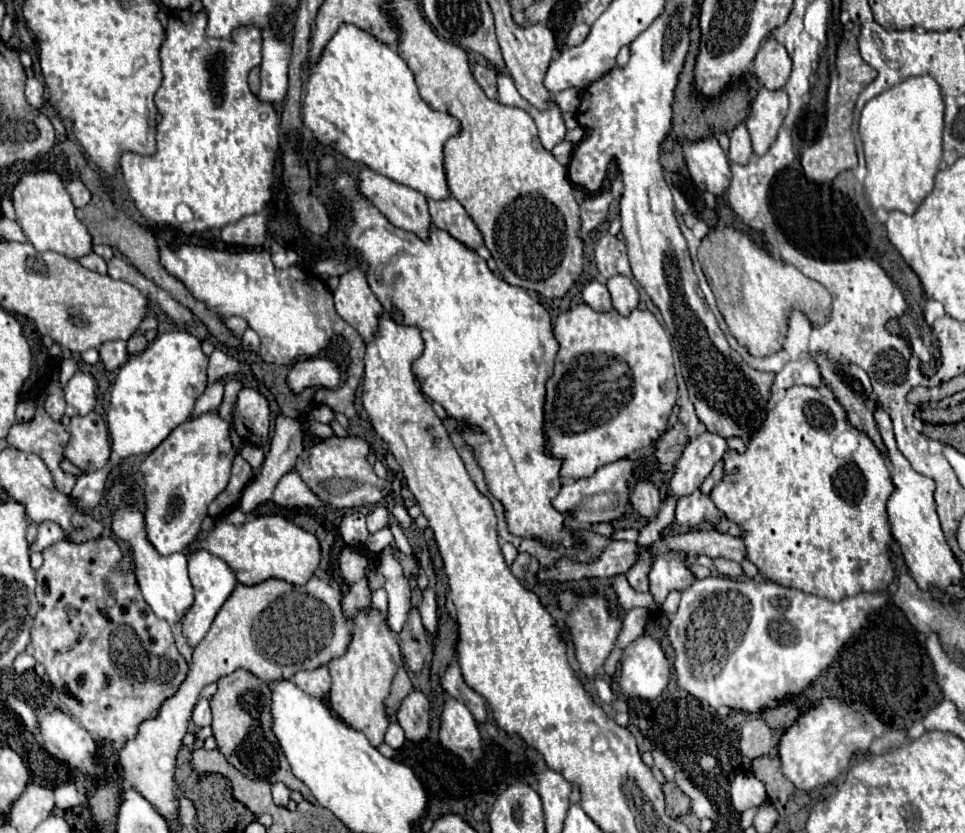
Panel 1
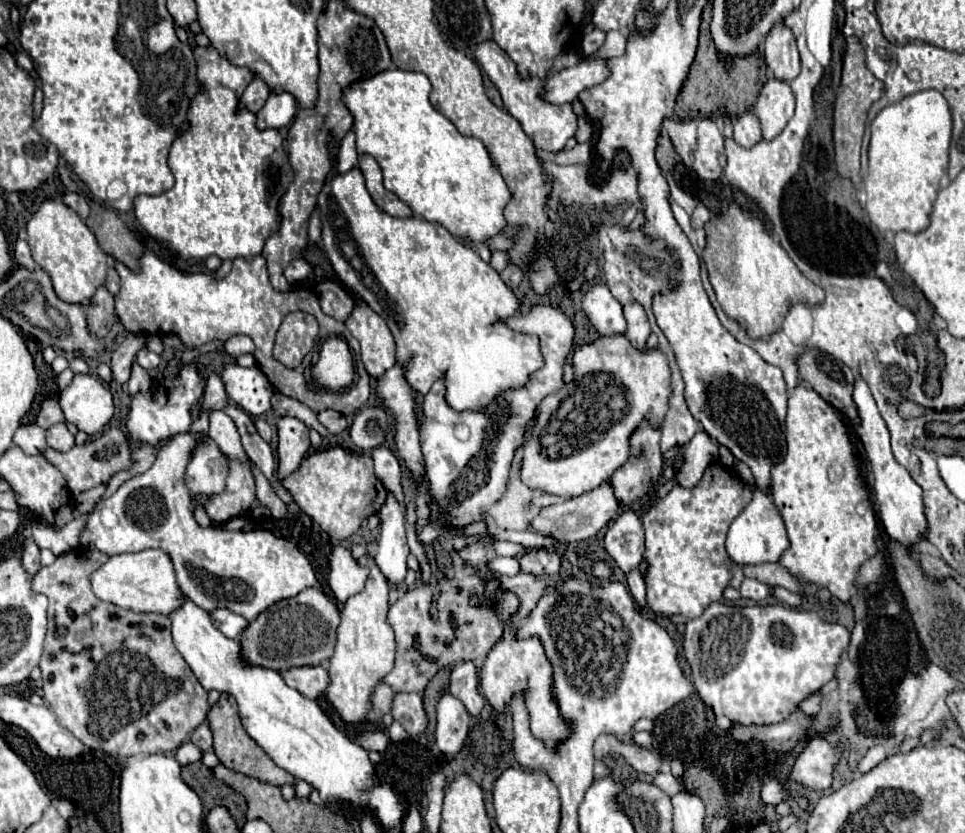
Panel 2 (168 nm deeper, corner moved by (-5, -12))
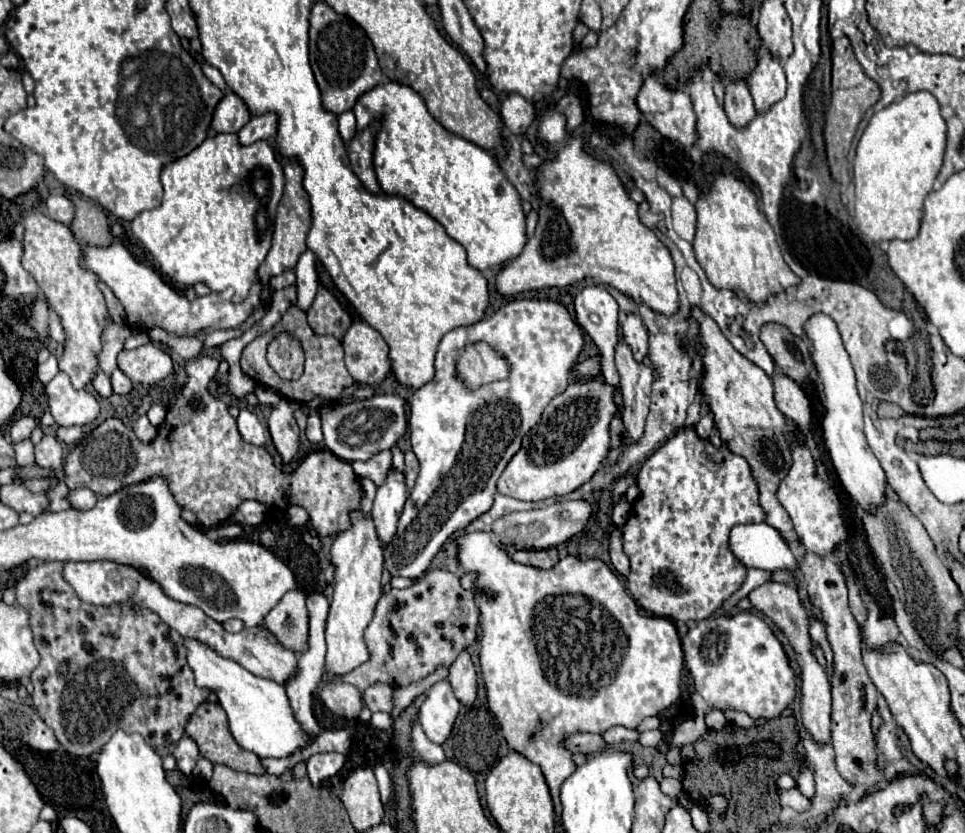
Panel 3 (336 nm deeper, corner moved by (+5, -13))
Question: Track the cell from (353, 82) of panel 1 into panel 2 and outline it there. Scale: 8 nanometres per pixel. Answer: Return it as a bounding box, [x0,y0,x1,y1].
[343,69,511,263]

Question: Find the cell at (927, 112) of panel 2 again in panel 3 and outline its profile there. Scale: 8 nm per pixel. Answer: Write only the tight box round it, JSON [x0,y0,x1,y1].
[853,92,947,242]

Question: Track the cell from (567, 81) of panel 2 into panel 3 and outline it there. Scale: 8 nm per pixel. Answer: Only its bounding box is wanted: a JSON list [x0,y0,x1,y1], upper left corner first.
[499,94,535,136]

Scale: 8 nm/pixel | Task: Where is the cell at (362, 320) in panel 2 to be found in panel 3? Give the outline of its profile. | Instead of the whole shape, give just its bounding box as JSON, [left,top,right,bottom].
[343,322,391,384]

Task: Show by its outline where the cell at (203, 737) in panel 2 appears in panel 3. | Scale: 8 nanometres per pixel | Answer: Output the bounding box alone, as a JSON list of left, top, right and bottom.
[173,738,199,776]

